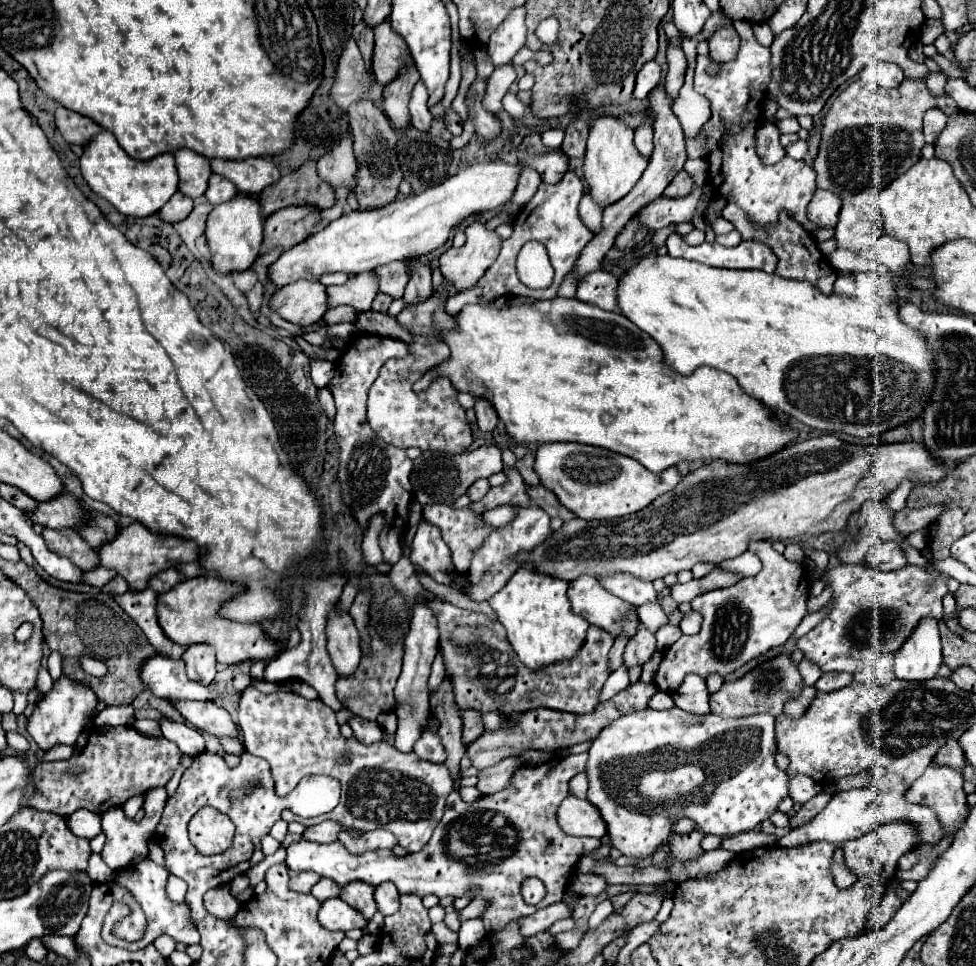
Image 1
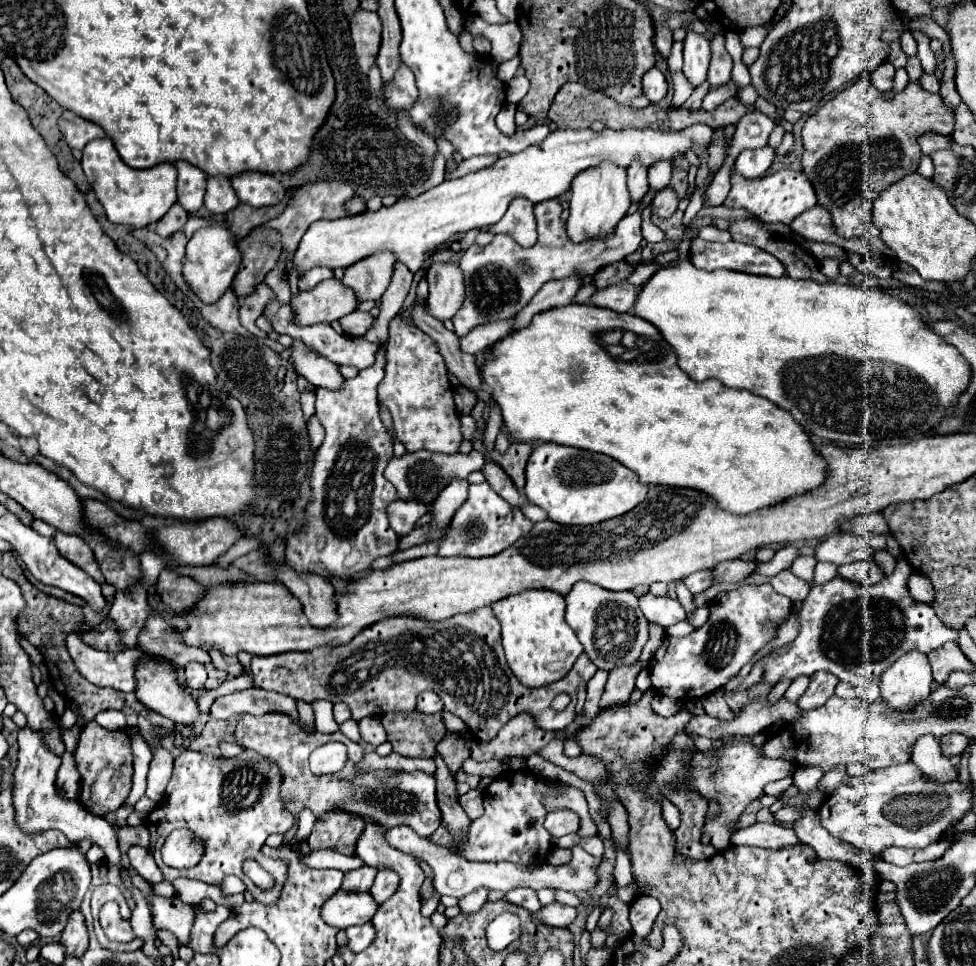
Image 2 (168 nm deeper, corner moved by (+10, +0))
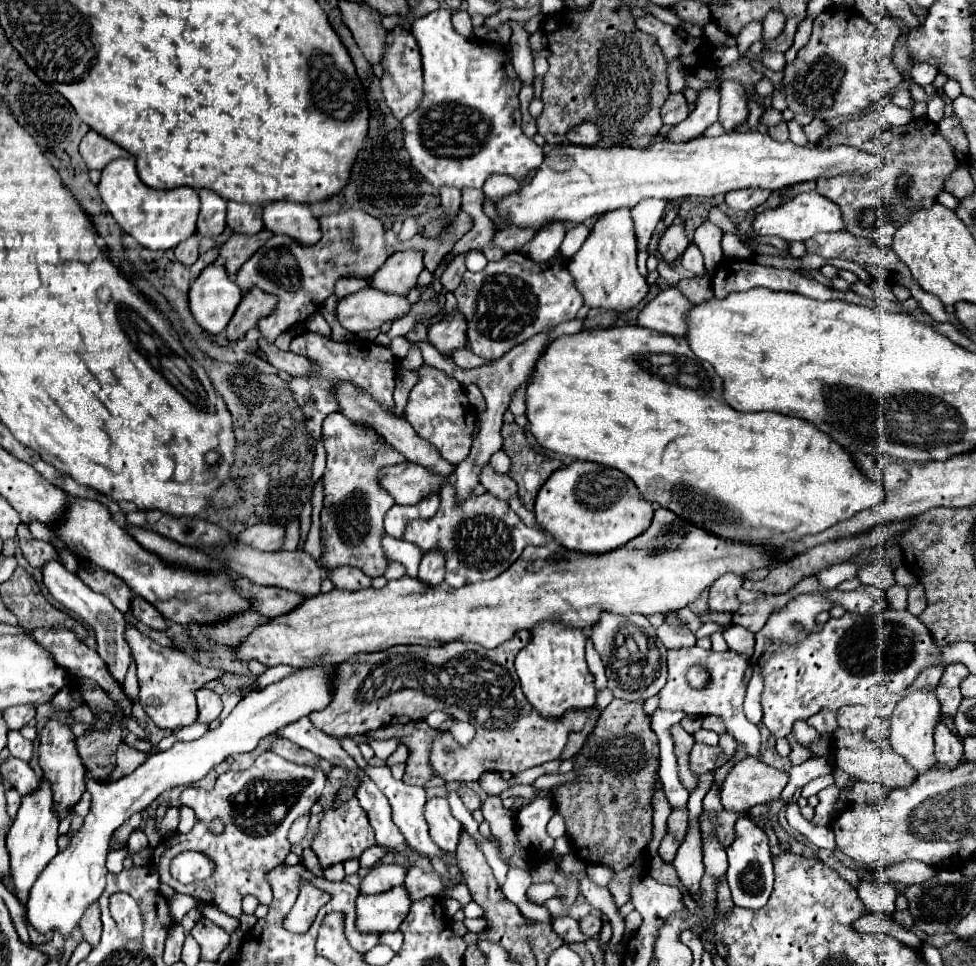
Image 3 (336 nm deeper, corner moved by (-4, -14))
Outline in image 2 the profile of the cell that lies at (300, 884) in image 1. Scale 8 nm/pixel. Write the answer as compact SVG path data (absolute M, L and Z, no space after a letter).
M362 865L358 869L352 869L352 871L344 873L342 889L370 889L376 873L378 873L376 867L370 867L370 865Z

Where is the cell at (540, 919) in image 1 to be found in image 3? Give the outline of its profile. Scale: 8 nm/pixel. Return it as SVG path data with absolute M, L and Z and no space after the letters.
M588 915L588 917L580 919L580 931L582 931L586 937L594 937L594 935L600 931L600 927L602 927L602 921L600 921L600 917L596 917L596 915Z

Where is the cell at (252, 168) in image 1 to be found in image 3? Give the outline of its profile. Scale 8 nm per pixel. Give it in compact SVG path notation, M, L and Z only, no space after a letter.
M274 201L262 209L264 227L272 233L284 233L298 239L302 245L314 245L320 239L318 219L304 203Z

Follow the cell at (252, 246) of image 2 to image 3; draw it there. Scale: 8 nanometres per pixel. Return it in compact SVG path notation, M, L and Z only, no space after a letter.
M252 287L240 301L232 321L226 327L228 339L240 339L246 335L248 329L256 327L258 319L270 315L276 309L276 295L262 293L262 289Z

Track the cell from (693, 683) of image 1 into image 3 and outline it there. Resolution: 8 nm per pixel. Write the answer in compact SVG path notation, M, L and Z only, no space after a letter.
M742 811L734 823L734 843L726 847L728 853L728 885L732 891L732 901L738 907L748 907L748 909L760 909L770 893L772 893L772 883L774 883L774 871L772 871L772 853L768 849L768 837L766 833L756 827L748 813Z

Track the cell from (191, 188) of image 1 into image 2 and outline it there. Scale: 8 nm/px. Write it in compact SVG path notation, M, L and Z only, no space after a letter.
M186 161L174 163L178 169L178 203L184 207L186 213L194 215L204 205L206 193L206 173L188 165Z

